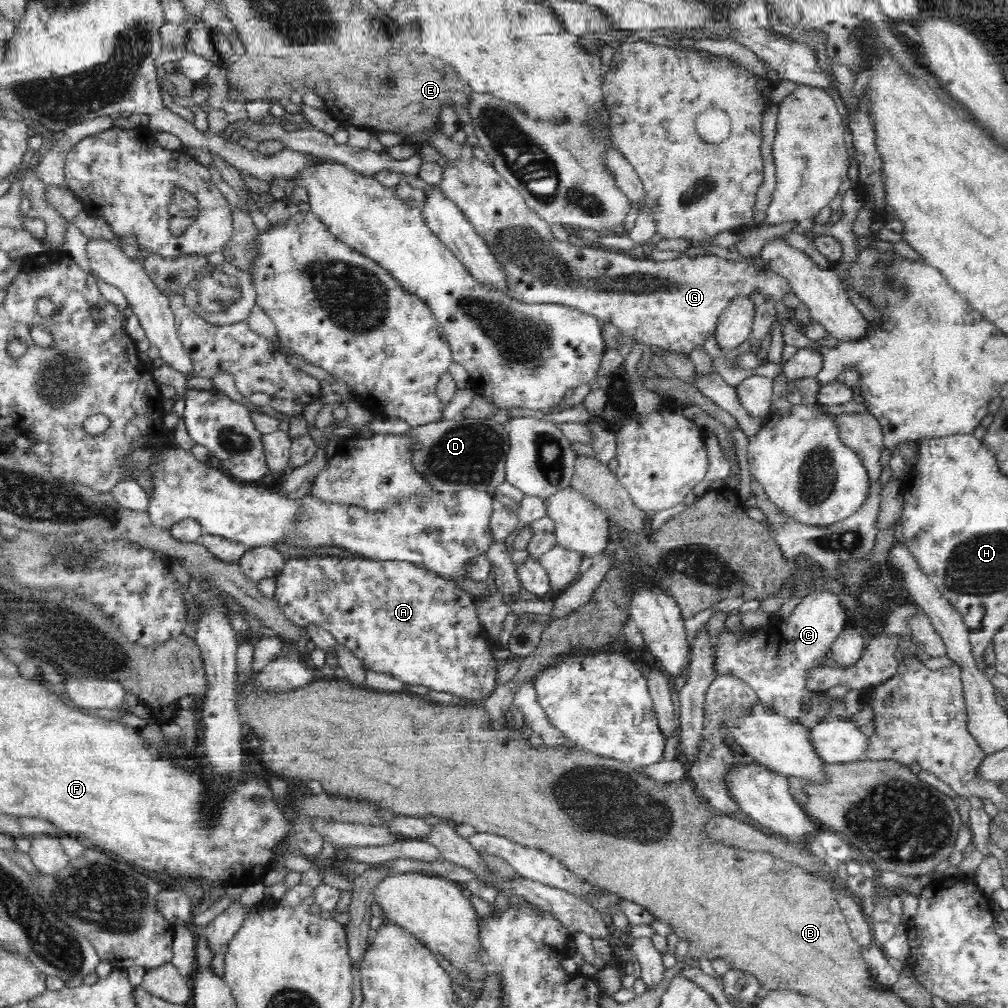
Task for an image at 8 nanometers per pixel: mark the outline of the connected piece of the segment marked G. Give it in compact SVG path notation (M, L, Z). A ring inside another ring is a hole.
M474 156L470 160L449 159L439 184L474 227L475 233L491 249L505 276L505 288L514 298L527 303L571 306L584 314L595 316L601 322L616 324L635 343L654 349L684 355L692 350L702 349L708 336L716 334L718 318L738 293L751 295L758 290L768 301L774 303L782 302L782 298L792 288L786 278L770 269L716 255L705 254L690 258L681 254L672 260L654 261L651 258L633 259L629 255L596 246L574 246L568 239L554 237L550 223L526 204L522 193L510 185L492 164Z

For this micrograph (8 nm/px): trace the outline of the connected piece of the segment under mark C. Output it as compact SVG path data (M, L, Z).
M814 590L803 597L802 602L792 610L792 614L788 618L772 616L766 624L753 629L739 628L733 631L723 627L714 642L714 674L716 677L737 678L754 690L759 702L766 709L798 723L800 718L806 718L806 714L810 714L808 700L814 696L814 691L806 688L810 670L826 667L828 652L847 623L846 612L836 594L832 594L830 591Z

